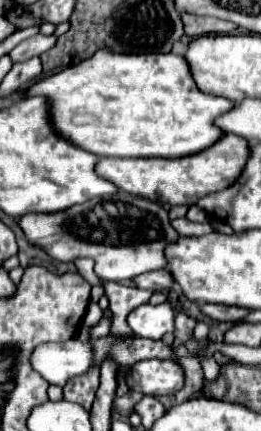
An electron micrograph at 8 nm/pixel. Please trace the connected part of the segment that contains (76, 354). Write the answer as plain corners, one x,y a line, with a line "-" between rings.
70,340
66,344
40,344
34,350
32,364
50,384
64,388
70,378
90,372
96,366
96,358
90,342

